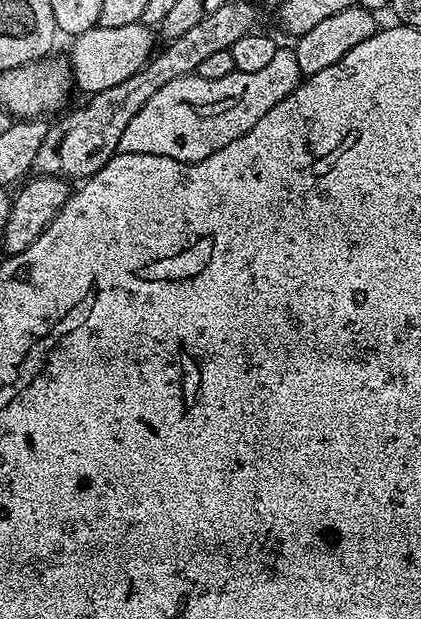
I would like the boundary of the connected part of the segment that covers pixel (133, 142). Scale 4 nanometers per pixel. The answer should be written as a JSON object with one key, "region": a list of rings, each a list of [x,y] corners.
{"region":[[[277,48],[270,64],[259,72],[238,72],[222,80],[202,80],[197,74],[170,80],[166,88],[158,88],[142,108],[138,116],[130,120],[122,134],[119,153],[170,156],[179,162],[197,162],[214,156],[218,148],[226,148],[238,136],[246,136],[274,104],[286,100],[290,92],[300,85],[302,75],[298,68],[295,49]]]}

